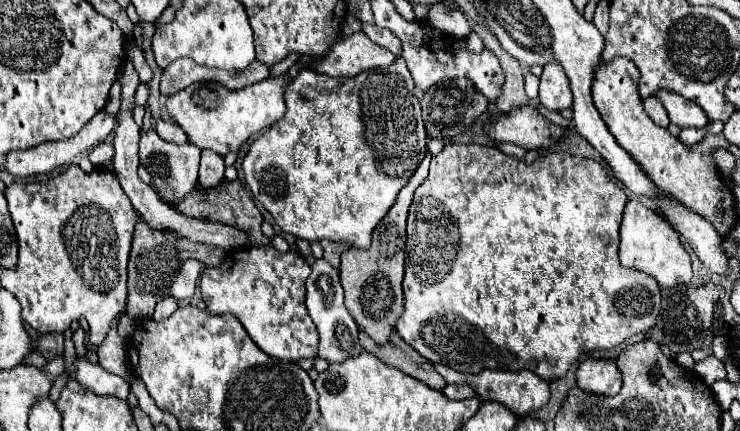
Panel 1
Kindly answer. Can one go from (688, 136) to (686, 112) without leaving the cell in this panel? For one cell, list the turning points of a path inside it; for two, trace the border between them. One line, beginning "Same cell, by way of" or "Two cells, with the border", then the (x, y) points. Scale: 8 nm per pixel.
Two cells, with the border (680, 129), (690, 127), (703, 127), (706, 126), (706, 123), (708, 123), (708, 121)

